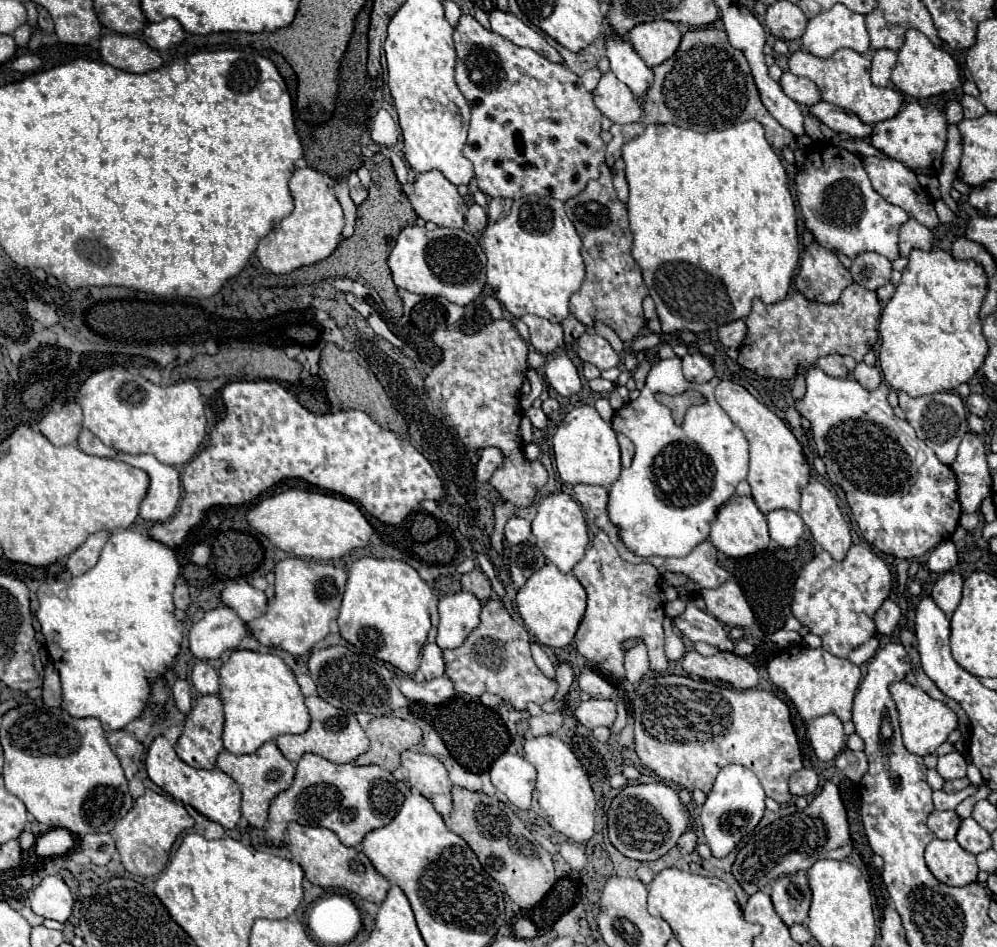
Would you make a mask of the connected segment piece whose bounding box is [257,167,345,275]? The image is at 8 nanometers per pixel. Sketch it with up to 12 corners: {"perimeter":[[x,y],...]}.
{"perimeter":[[295,169],[293,213],[261,239],[275,275],[327,259],[345,225],[331,179]]}

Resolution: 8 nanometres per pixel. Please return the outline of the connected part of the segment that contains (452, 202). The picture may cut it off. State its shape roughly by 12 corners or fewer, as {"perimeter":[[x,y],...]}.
{"perimeter":[[439,171],[417,175],[415,213],[463,227],[465,203]]}

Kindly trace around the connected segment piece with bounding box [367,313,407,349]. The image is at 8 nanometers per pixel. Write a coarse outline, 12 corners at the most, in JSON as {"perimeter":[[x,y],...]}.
{"perimeter":[[373,313],[367,321],[377,335],[387,339],[399,349],[405,349],[405,341],[389,331],[377,313]]}

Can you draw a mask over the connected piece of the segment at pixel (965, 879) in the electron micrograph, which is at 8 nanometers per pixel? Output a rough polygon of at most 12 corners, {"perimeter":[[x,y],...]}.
{"perimeter":[[933,839],[929,871],[945,885],[977,881],[975,855],[957,841]]}

